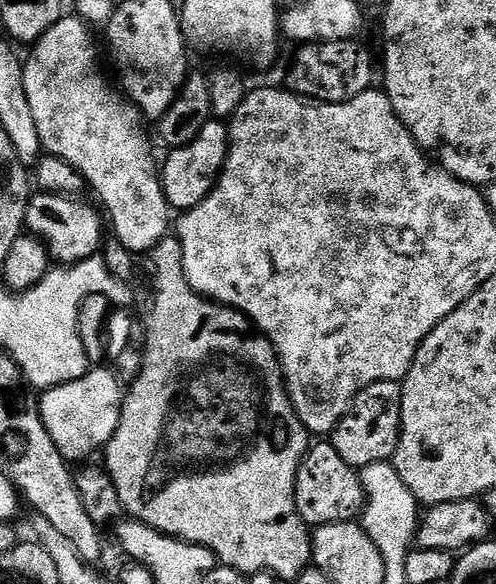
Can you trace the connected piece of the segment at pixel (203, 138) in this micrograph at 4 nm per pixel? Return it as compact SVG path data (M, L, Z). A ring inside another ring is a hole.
M211 121L203 125L203 133L191 141L191 145L172 148L168 154L159 171L161 187L165 190L170 208L174 212L184 213L203 202L217 184L229 155L229 128L224 122Z

